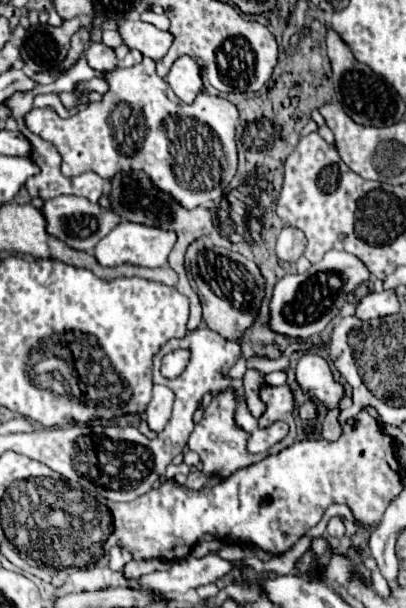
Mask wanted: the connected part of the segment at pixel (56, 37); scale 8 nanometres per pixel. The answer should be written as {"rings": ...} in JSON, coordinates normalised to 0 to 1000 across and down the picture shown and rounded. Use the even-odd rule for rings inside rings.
{"rings":[[[197,30],[158,33],[148,43],[79,43],[49,79],[64,112],[79,118],[128,115],[153,105],[167,89],[172,59],[202,43]]]}

